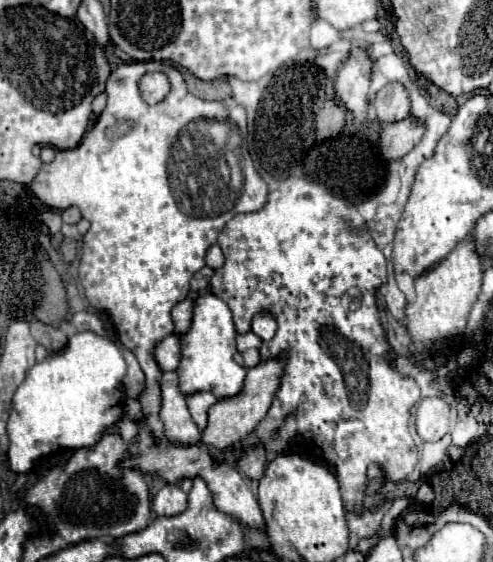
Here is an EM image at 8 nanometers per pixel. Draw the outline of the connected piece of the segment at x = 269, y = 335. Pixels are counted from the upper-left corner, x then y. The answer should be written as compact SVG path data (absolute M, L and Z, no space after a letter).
M261 311L261 313L257 313L257 315L253 317L251 331L253 331L255 335L259 335L263 341L269 341L269 339L273 339L273 335L275 335L275 331L277 331L277 321L275 321L275 317L273 317L271 313Z

